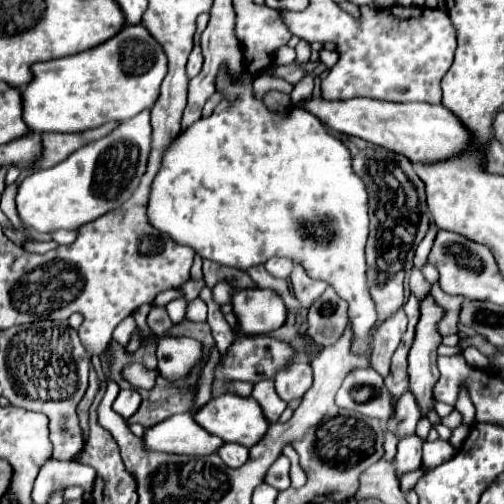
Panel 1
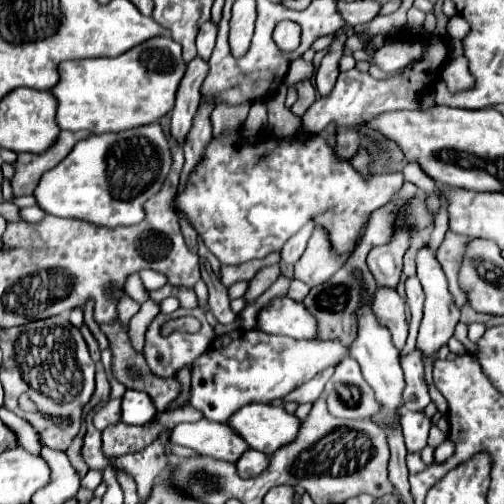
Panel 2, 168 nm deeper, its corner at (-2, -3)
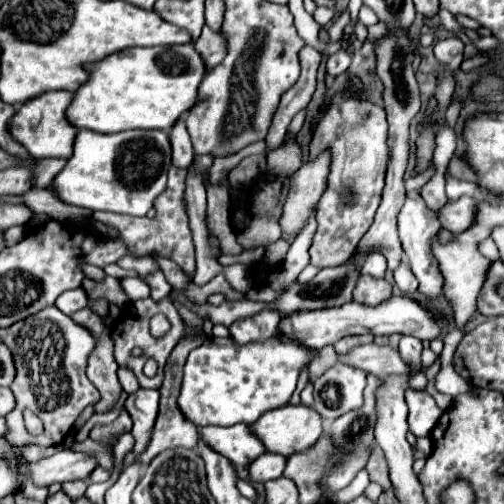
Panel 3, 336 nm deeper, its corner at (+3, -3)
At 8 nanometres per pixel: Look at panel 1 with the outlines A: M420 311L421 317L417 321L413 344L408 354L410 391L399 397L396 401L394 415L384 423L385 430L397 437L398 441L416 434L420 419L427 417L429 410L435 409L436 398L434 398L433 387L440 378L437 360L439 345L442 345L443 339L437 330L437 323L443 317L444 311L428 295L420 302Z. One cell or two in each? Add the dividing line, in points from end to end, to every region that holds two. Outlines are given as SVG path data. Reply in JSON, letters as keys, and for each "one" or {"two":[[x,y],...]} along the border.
{"A":{"two":[[410,390],[416,404],[421,417]]}}

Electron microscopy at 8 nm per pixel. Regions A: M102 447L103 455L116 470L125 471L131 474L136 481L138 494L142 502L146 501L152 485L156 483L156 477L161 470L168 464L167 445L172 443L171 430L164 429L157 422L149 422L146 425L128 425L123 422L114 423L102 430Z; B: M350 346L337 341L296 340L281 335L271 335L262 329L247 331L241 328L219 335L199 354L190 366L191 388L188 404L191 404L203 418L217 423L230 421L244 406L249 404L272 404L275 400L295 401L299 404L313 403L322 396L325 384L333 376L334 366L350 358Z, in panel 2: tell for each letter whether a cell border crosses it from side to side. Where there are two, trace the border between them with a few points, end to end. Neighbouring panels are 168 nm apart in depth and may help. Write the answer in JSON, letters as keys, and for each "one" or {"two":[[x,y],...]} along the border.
{"A":{"two":[[165,429],[142,449],[120,455],[113,461]]},"B":{"two":[[333,366],[324,368],[300,384],[289,392],[284,399]]}}

